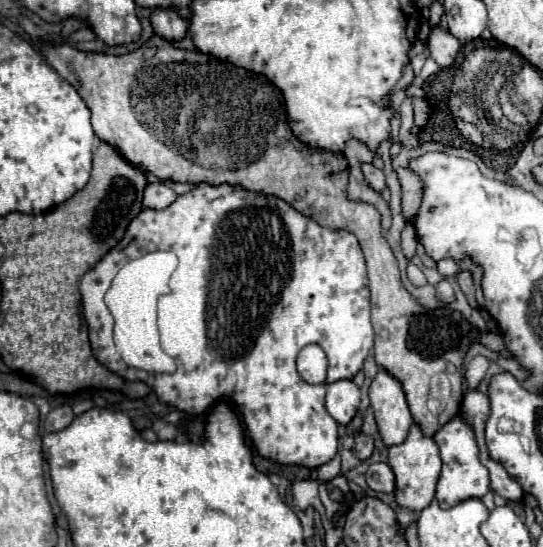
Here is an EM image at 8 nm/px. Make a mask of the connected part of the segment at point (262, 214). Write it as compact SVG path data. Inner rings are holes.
M200 184L200 186L194 186L188 194L178 196L176 202L172 202L164 210L150 210L150 208L142 210L130 222L130 226L128 226L122 242L118 242L118 246L114 250L110 250L110 254L106 254L106 258L102 258L80 280L82 308L84 308L84 318L86 318L86 324L88 324L88 336L90 336L94 358L102 366L106 366L110 372L114 372L114 374L120 376L120 372L122 372L124 378L136 378L136 370L128 368L120 360L120 354L118 354L118 350L114 346L114 338L112 338L114 336L114 318L112 318L110 310L106 308L106 304L104 304L104 294L110 288L112 278L118 274L118 270L124 264L128 264L130 260L134 260L134 258L138 258L142 254L154 252L154 250L170 250L180 260L178 270L170 278L170 322L158 322L158 324L162 324L162 328L166 328L166 330L158 330L158 332L160 334L170 334L170 346L162 346L162 350L166 350L166 354L170 354L176 360L178 370L174 374L144 374L144 372L138 372L138 378L142 378L158 394L160 402L164 402L164 404L168 404L168 406L172 406L172 408L176 408L180 412L186 412L190 416L202 416L202 414L206 414L214 406L214 402L228 402L228 404L232 404L240 412L254 448L264 458L270 458L270 460L274 460L278 464L298 464L298 466L306 466L306 468L318 468L318 466L330 462L336 456L336 450L338 450L338 432L336 432L338 424L326 412L326 406L324 406L326 384L332 384L332 382L336 382L340 378L354 378L356 372L362 370L362 364L364 364L364 360L370 354L372 344L374 344L374 328L372 328L372 322L370 322L368 276L366 276L364 254L362 254L362 248L360 248L356 236L350 234L350 232L346 232L346 230L322 228L312 218L302 216L300 212L296 212L292 206L288 206L284 200L280 200L276 196L264 196L264 194L248 192L248 190L242 190L238 186L228 186L228 184L222 184L222 186ZM308 344L318 344L324 350L326 358L328 358L328 374L326 374L326 382L324 384L310 384L310 382L302 380L300 374L298 374L298 370L296 370L296 356Z

